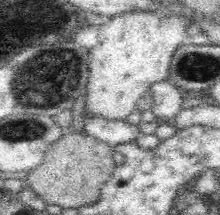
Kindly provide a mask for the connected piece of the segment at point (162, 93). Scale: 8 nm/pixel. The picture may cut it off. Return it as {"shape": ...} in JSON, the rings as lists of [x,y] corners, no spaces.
{"shape":[[[169,80],[151,86],[149,95],[154,100],[151,111],[155,114],[155,118],[161,121],[175,118],[181,111],[182,93],[183,91]]]}

